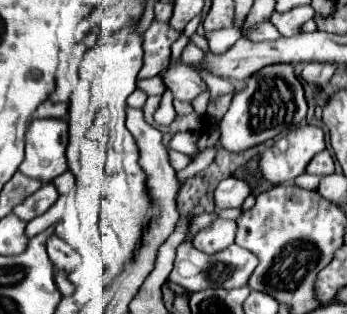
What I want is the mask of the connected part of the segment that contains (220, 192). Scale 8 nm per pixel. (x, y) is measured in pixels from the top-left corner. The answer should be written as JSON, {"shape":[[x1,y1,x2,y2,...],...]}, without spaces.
{"shape":[[228,177,216,187,214,199,216,199,218,209,228,209,228,207,242,207,242,203,248,195,250,195,248,183,240,181,236,177]]}

